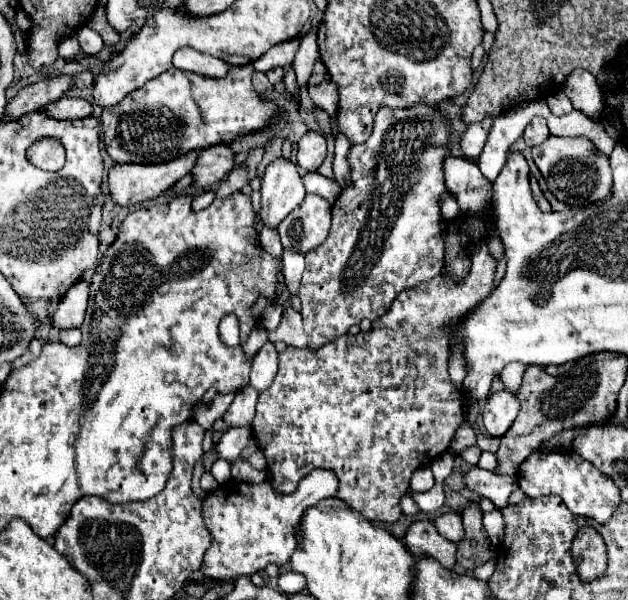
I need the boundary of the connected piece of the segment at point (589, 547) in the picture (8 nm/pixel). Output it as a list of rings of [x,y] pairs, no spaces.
[[[583,526],[571,546],[571,556],[581,582],[593,582],[607,570],[607,548],[595,528]]]

